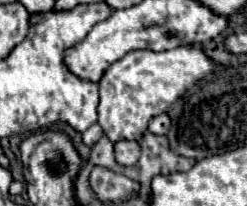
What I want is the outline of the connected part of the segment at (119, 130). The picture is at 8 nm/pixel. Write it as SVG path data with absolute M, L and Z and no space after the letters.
M182 45L170 51L130 51L126 57L110 65L110 69L100 79L100 105L98 105L98 125L104 135L116 143L120 139L140 141L148 131L148 121L160 113L166 113L168 107L192 89L200 79L224 69L214 63L202 49Z

